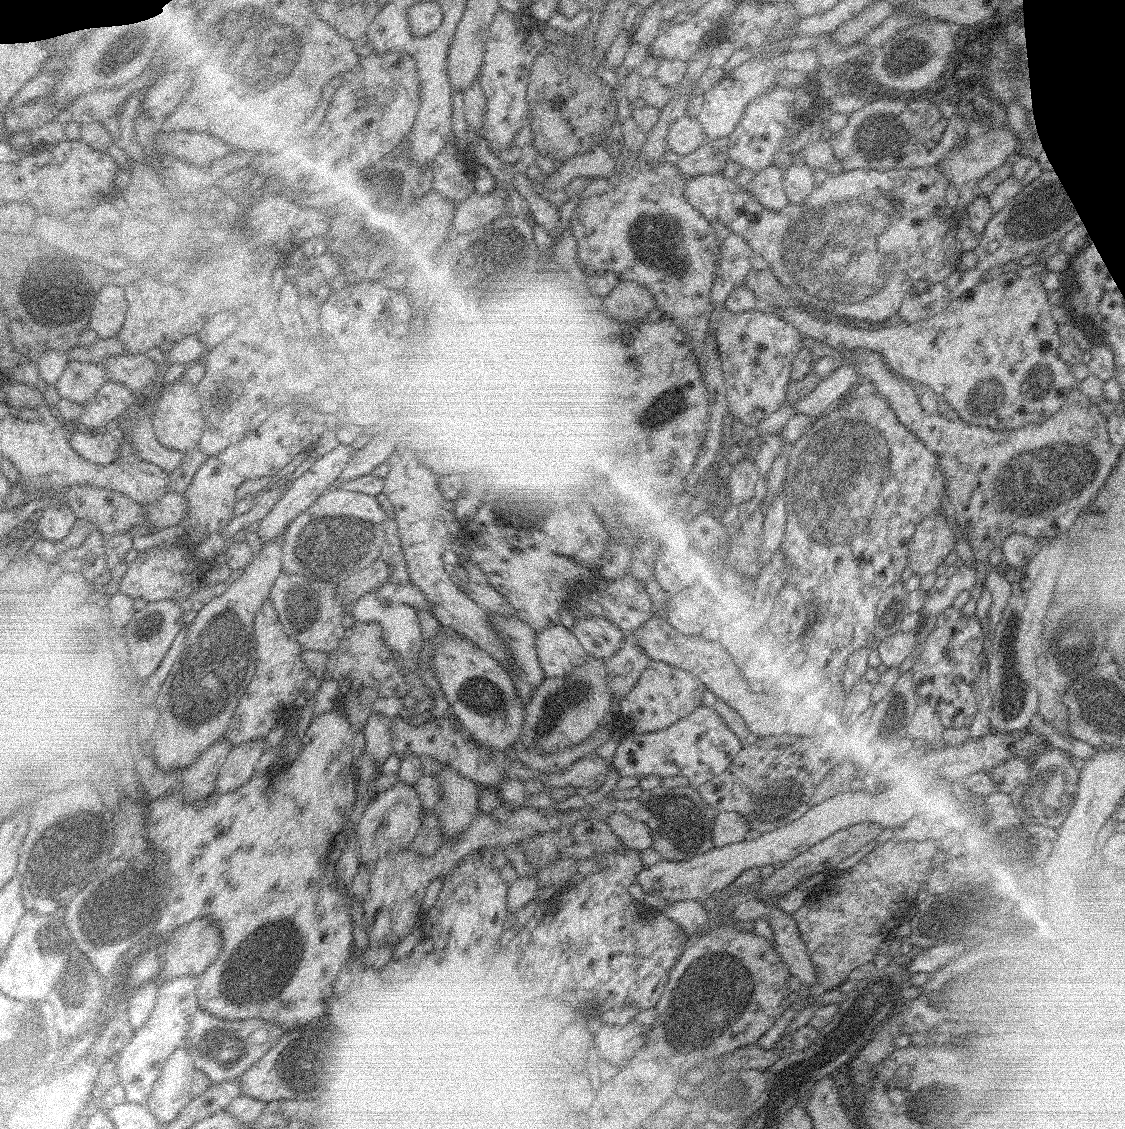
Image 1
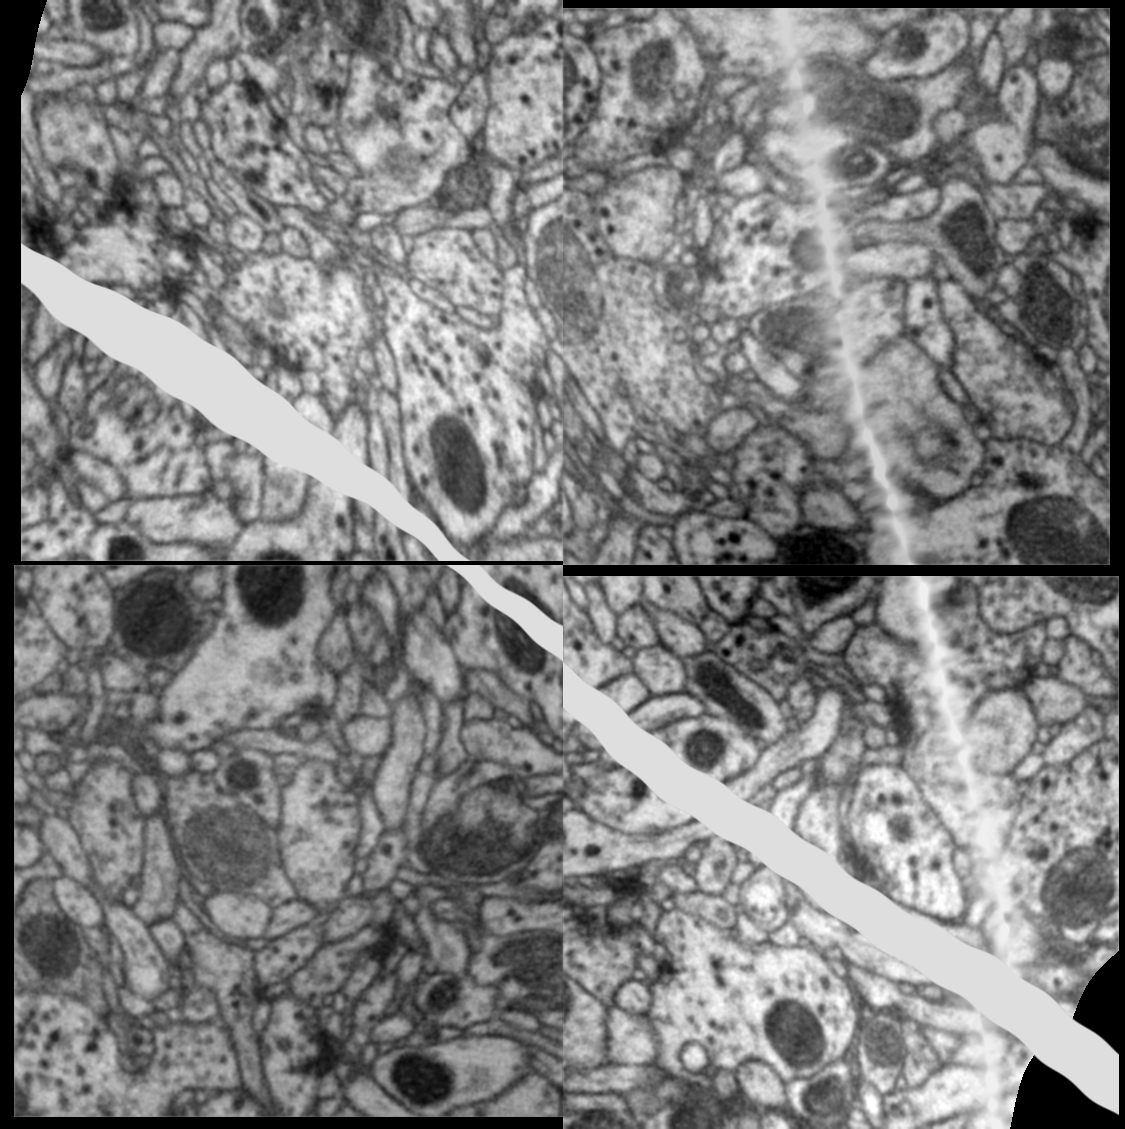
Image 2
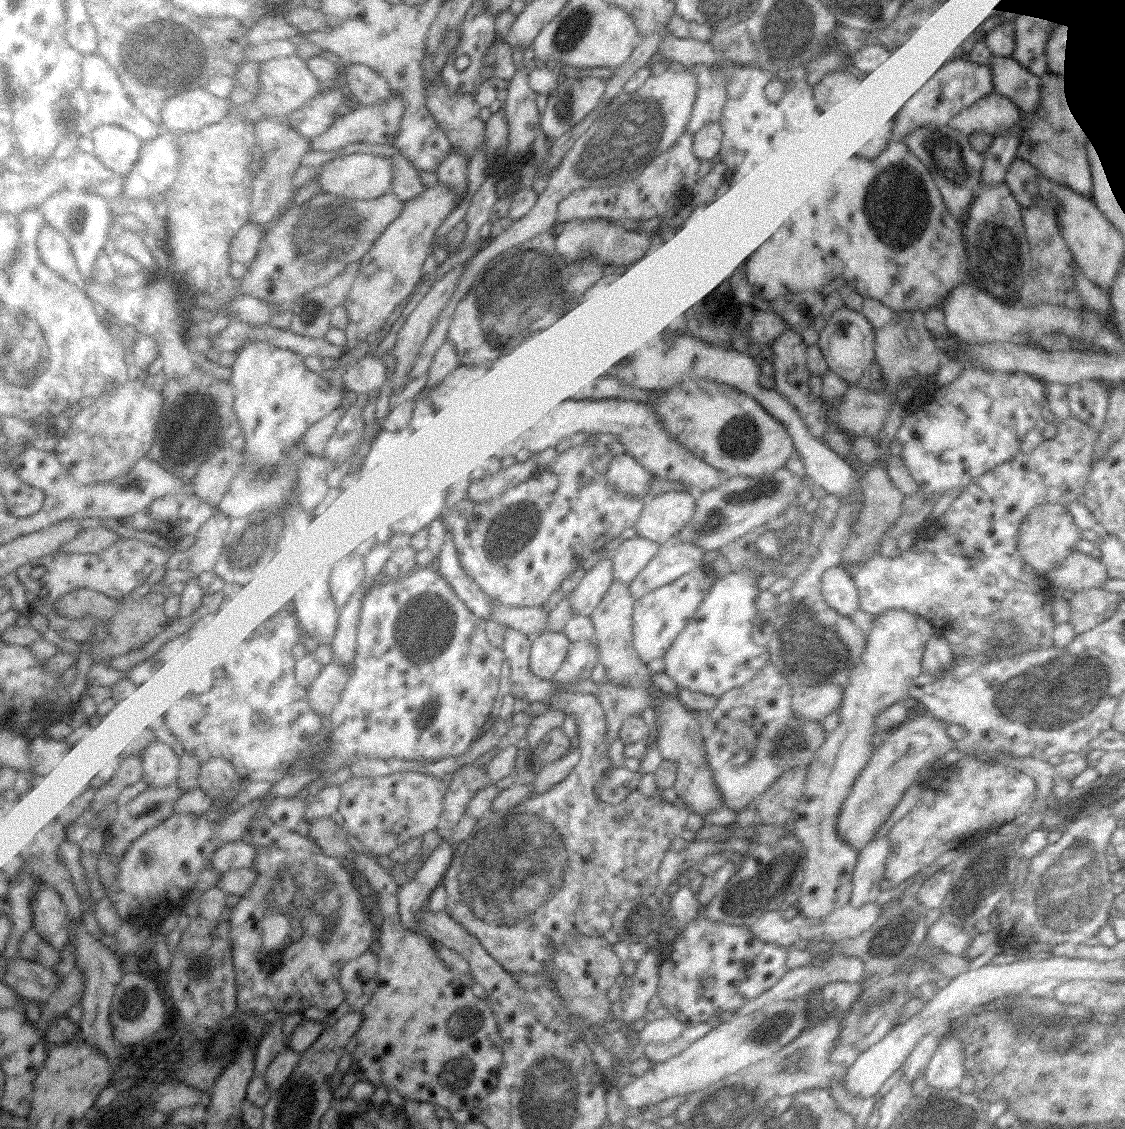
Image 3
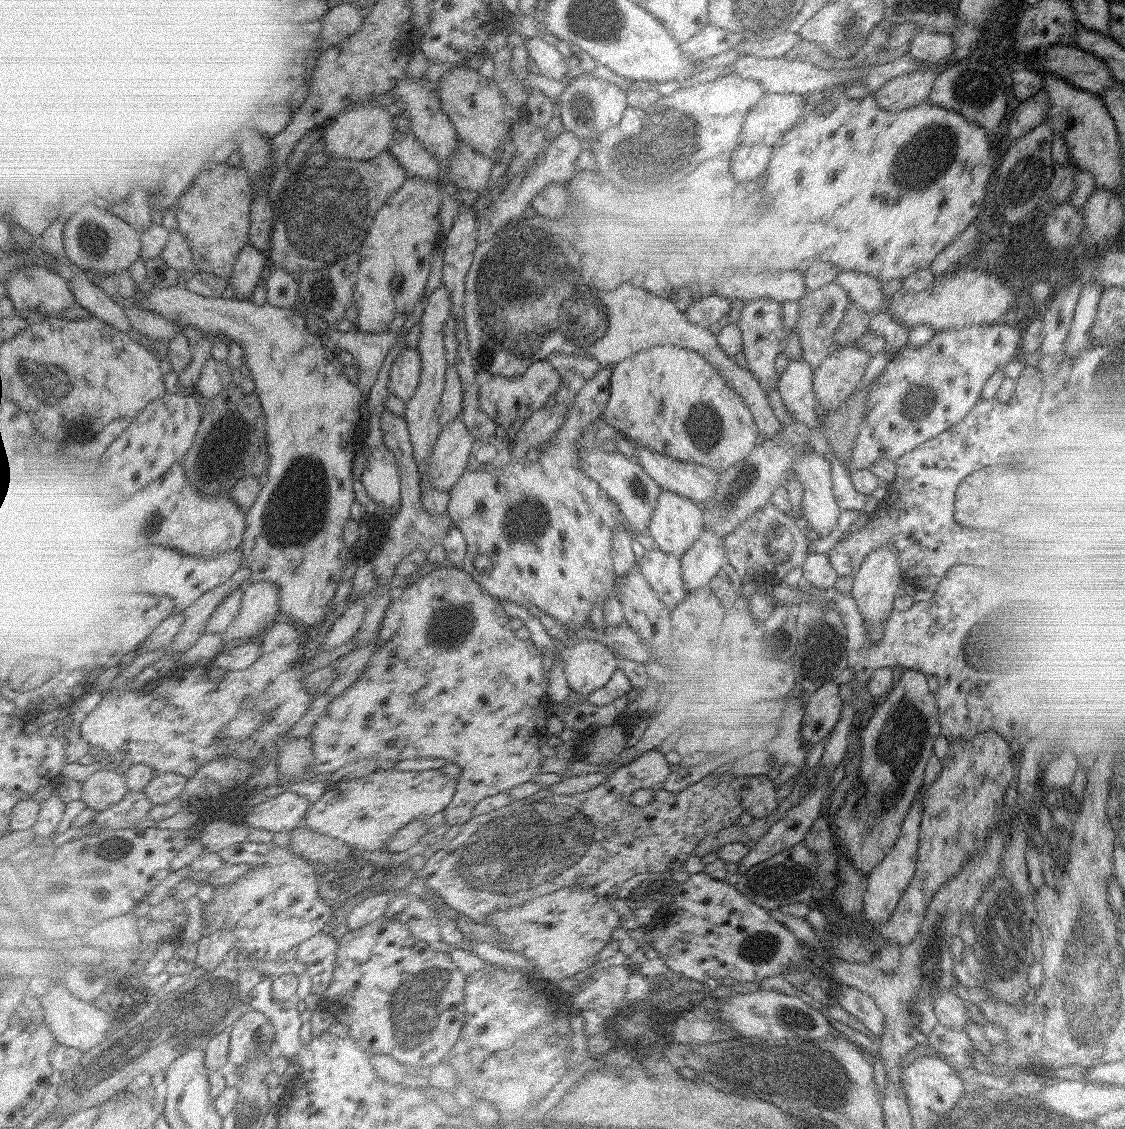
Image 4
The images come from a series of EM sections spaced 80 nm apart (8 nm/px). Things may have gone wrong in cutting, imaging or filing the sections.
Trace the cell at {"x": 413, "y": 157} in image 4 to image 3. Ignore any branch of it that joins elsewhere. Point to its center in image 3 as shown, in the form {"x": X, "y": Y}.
{"x": 405, "y": 185}

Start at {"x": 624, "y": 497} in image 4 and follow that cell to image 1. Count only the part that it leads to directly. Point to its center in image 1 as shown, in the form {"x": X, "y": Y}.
{"x": 488, "y": 597}

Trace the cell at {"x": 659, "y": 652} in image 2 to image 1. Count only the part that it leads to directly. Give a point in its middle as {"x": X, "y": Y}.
{"x": 557, "y": 649}

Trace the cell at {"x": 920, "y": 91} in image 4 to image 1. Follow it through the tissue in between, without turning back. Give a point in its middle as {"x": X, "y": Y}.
{"x": 192, "y": 949}

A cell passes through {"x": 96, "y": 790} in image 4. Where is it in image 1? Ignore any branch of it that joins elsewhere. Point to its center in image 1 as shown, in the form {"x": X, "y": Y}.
{"x": 686, "y": 133}

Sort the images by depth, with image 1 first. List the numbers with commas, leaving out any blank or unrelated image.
1, 3, 2, 4

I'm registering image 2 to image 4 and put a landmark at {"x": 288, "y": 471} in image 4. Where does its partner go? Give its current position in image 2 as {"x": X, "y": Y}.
{"x": 244, "y": 614}

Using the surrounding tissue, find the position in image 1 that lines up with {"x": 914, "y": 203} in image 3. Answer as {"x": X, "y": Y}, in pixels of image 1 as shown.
{"x": 258, "y": 990}

